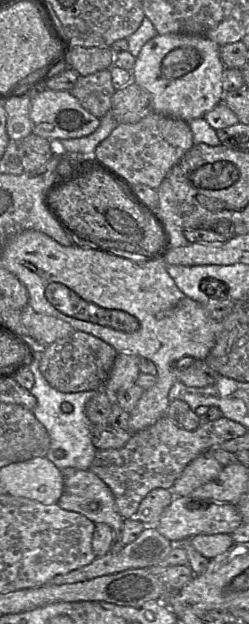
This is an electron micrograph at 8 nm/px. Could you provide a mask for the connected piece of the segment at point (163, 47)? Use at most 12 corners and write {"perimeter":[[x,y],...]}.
{"perimeter":[[157,34],[132,81],[152,111],[190,122],[224,96],[214,41]]}

